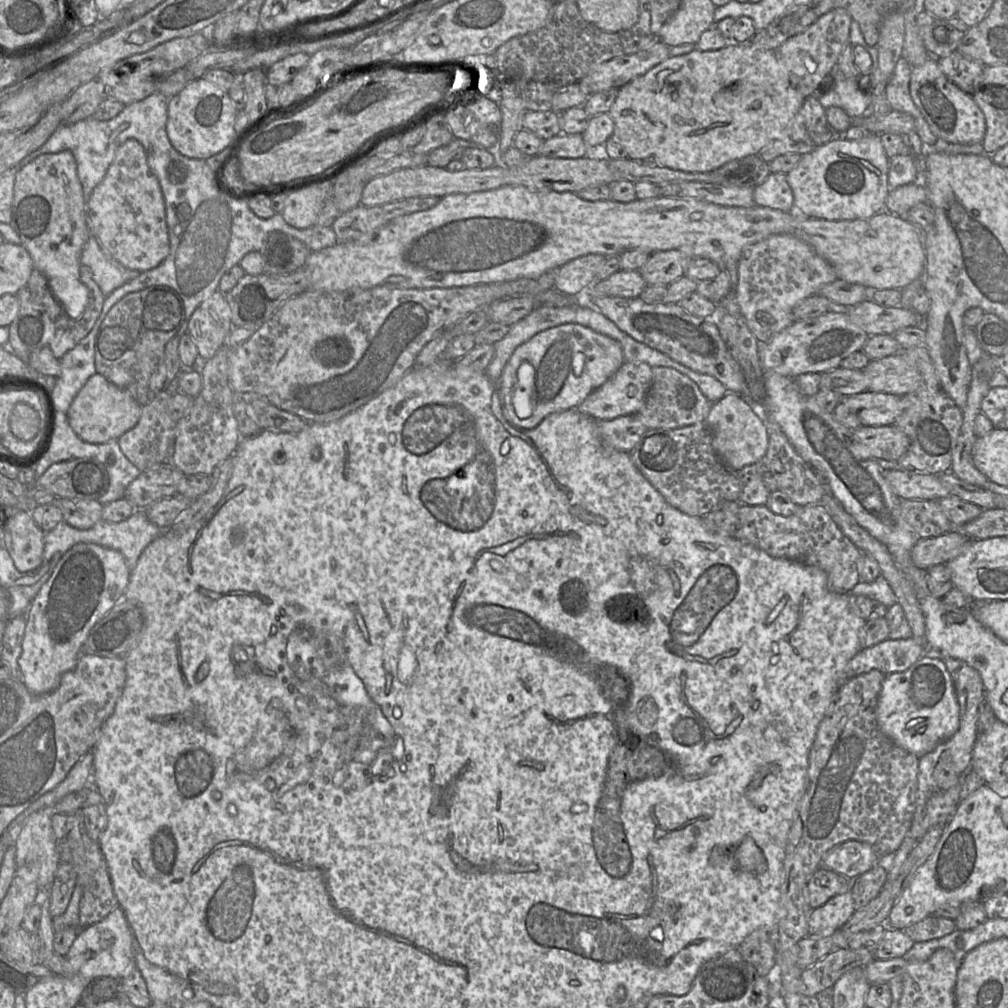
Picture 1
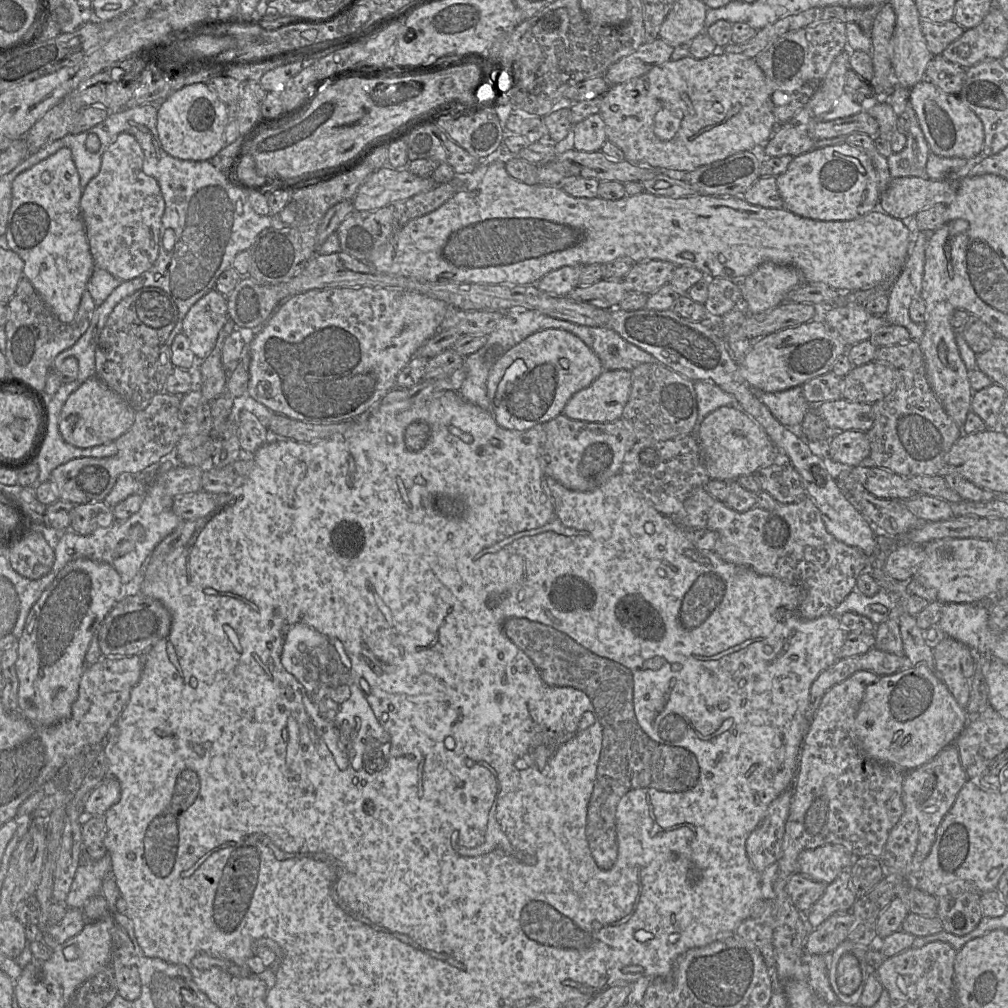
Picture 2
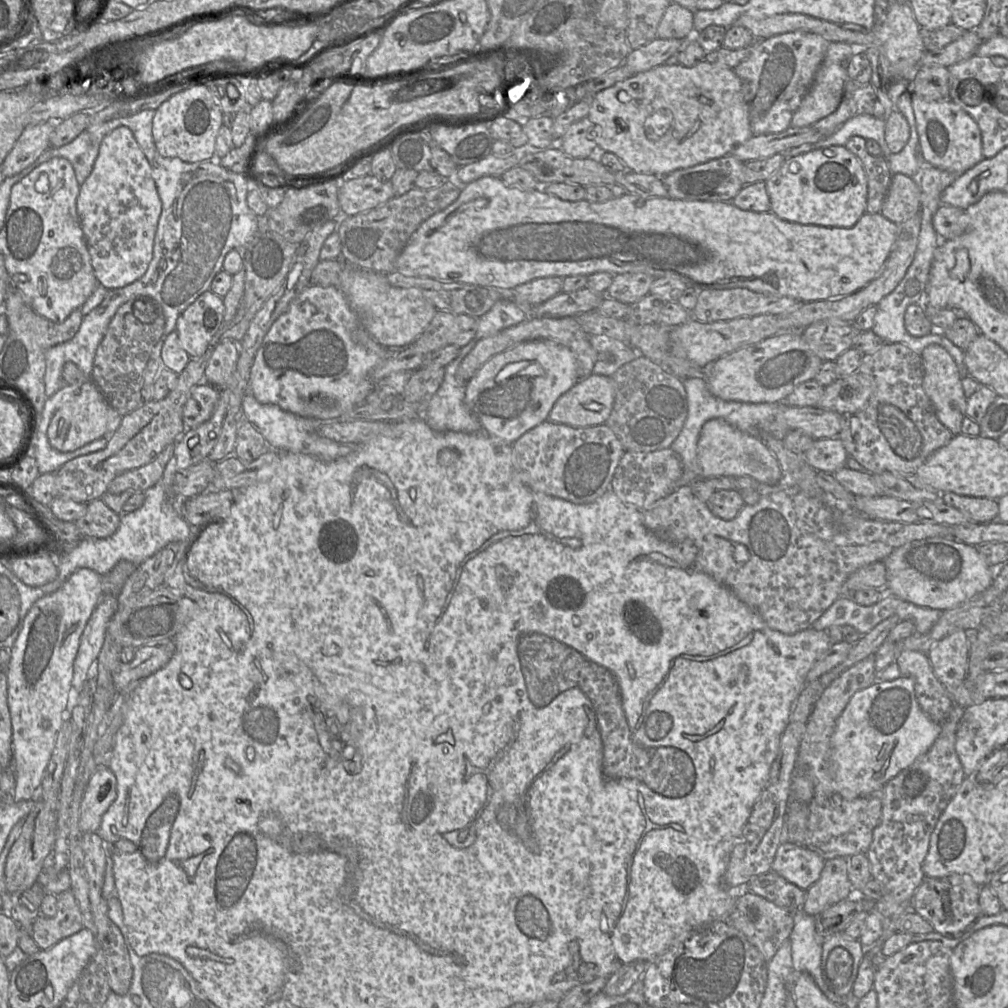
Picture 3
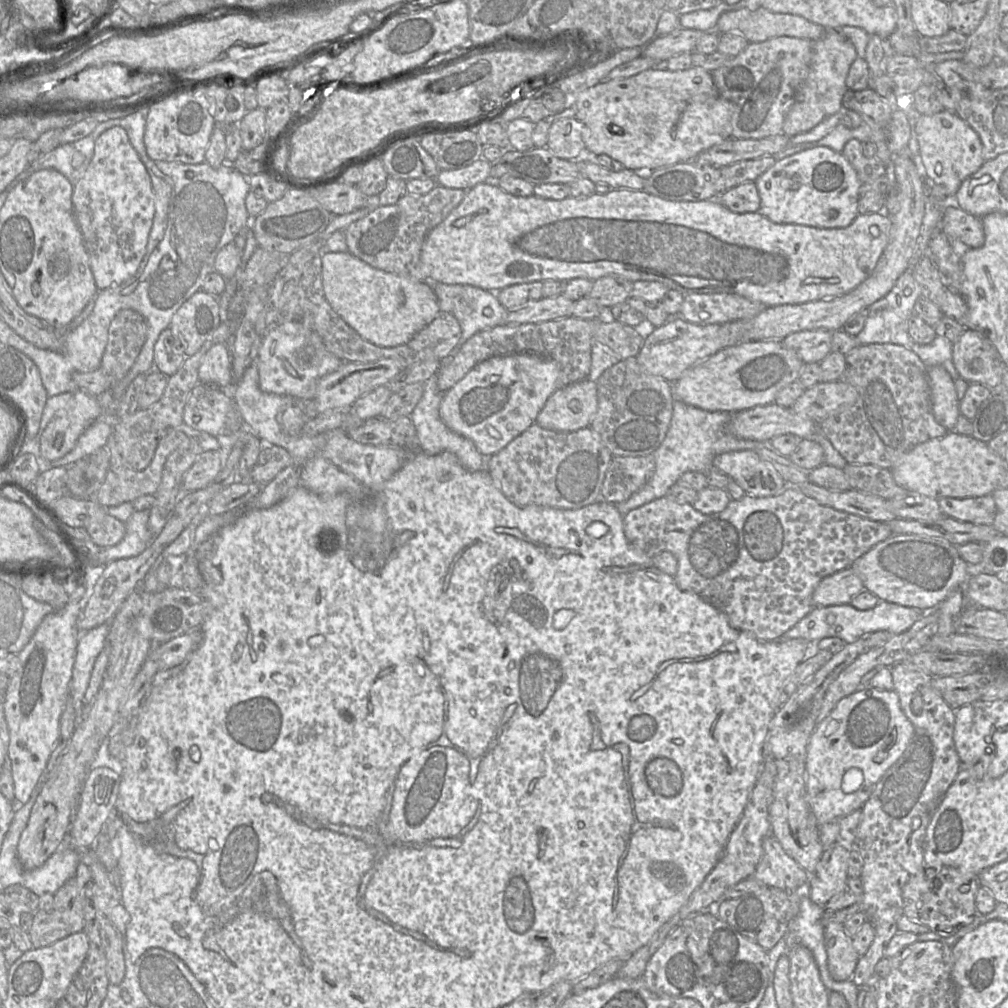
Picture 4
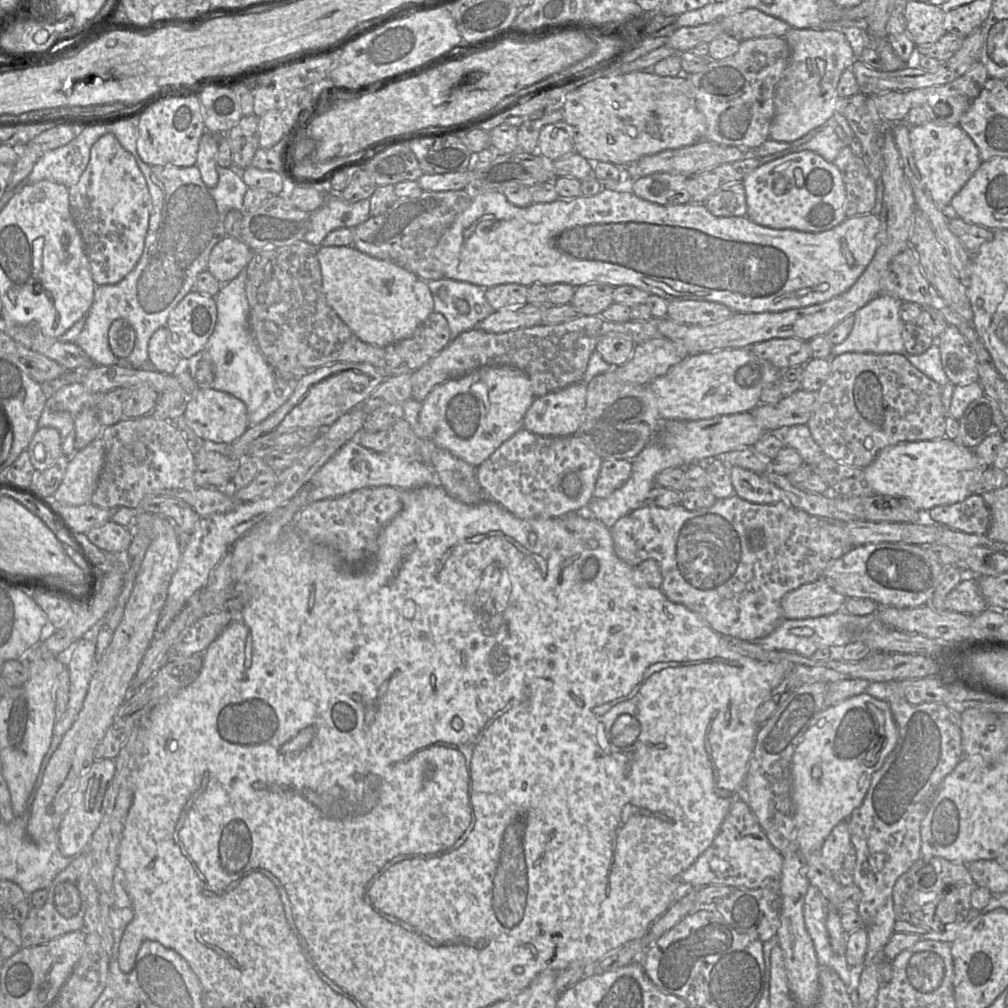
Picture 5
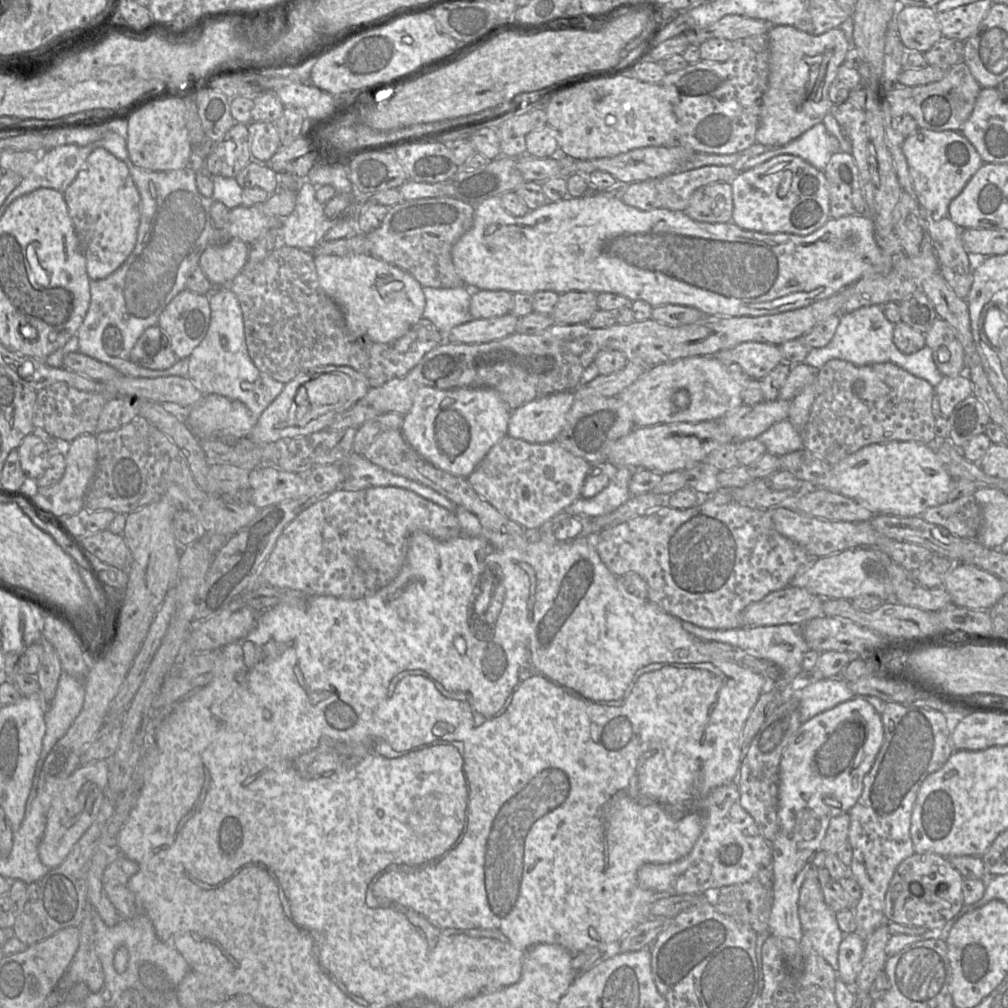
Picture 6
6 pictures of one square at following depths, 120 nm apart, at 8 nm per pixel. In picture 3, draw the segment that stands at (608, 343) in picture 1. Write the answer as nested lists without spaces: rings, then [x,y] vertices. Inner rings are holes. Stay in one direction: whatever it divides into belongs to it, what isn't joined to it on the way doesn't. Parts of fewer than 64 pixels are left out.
[[[551,340],[517,344],[487,362],[467,381],[465,404],[486,434],[513,444],[544,421],[556,400],[579,381],[576,356]]]

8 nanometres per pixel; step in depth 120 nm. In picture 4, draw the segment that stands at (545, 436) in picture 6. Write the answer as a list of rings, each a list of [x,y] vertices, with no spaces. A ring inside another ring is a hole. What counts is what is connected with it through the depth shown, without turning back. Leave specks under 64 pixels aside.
[[[586,378],[558,388],[547,399],[535,424],[547,430],[572,432],[588,427],[597,409],[596,382]]]

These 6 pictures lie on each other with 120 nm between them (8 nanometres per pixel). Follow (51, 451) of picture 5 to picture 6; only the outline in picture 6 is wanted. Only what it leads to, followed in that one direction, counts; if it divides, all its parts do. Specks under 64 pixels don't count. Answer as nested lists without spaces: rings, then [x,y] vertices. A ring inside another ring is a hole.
[[[34,430],[17,448],[21,468],[29,480],[37,480],[46,470],[50,456],[47,439]]]

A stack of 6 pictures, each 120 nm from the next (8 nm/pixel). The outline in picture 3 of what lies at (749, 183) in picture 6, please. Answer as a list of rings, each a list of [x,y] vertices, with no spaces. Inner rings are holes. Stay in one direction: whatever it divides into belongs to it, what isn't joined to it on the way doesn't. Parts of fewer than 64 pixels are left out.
[[[831,146],[787,158],[765,181],[771,212],[801,225],[850,228],[866,211],[867,176],[860,160],[845,146]]]

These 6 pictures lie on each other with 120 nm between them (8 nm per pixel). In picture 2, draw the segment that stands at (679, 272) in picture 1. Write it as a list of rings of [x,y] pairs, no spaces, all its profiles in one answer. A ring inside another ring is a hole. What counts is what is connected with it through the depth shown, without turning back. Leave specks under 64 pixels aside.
[[[647,260],[635,263],[623,280],[630,292],[651,295],[669,282],[675,268],[668,261]]]

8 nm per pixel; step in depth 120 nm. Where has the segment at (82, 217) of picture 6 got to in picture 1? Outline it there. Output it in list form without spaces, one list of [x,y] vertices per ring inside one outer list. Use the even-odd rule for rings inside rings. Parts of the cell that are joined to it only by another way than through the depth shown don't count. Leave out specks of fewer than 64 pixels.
[[[130,138],[118,147],[115,153],[114,160],[109,166],[105,177],[94,188],[90,198],[88,199],[86,203],[86,212],[87,212],[88,225],[89,225],[91,234],[94,235],[98,239],[103,250],[111,258],[113,258],[120,264],[122,264],[124,267],[131,269],[131,270],[136,270],[140,273],[145,272],[147,270],[151,270],[157,267],[158,265],[160,265],[169,255],[170,243],[169,243],[168,226],[166,222],[166,208],[165,208],[165,200],[164,200],[163,192],[162,192],[158,178],[152,173],[148,165],[147,153],[145,151],[145,148],[138,140],[134,138]]]

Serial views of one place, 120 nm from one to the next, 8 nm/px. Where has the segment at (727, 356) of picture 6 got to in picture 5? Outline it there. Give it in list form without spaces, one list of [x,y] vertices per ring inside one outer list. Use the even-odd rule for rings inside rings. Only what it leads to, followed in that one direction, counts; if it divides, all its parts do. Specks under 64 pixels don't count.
[[[773,338],[748,348],[778,369],[804,365],[812,358],[809,341],[797,338]]]

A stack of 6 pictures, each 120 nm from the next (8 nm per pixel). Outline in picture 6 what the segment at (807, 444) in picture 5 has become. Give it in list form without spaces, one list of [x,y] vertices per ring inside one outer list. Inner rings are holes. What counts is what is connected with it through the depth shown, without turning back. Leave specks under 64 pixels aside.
[[[788,419],[773,424],[757,438],[766,446],[767,452],[777,456],[805,448],[801,432]]]

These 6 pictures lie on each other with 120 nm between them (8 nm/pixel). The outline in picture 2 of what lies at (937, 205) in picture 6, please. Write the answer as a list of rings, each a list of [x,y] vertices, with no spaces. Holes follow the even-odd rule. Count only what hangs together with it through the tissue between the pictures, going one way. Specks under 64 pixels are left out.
[[[924,78],[910,89],[909,99],[932,153],[942,157],[964,159],[982,155],[983,124],[958,95],[943,92]]]

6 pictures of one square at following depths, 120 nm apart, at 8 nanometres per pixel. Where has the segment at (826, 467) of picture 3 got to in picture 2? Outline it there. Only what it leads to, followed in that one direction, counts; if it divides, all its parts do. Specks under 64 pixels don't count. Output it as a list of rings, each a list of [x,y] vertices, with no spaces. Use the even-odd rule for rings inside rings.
[[[847,430],[832,437],[828,455],[835,461],[850,467],[858,466],[869,457],[870,443],[866,431]]]

